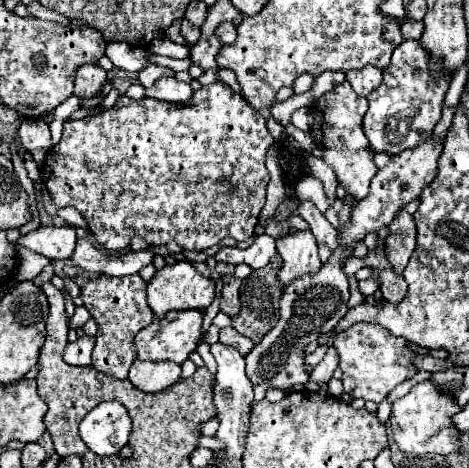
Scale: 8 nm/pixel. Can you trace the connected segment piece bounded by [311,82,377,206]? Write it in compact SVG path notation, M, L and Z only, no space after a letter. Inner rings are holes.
M343 82L335 86L335 90L323 94L313 108L313 116L317 120L311 128L311 134L323 146L323 152L325 152L323 160L335 170L339 184L349 194L353 194L355 198L353 206L369 194L369 182L377 172L377 166L373 162L373 152L369 148L369 140L363 134L363 126L361 126L365 112L367 112L367 100L355 94L349 82Z

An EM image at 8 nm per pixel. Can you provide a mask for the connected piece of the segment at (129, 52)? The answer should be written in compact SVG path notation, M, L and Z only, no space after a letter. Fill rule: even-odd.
M107 42L105 56L113 62L113 66L117 66L121 70L129 70L129 72L139 72L141 68L145 68L149 64L147 50L127 46L125 42Z

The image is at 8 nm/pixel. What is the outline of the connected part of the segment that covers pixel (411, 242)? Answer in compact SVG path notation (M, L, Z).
M401 210L385 236L385 254L395 274L401 274L415 250L415 222L413 216Z

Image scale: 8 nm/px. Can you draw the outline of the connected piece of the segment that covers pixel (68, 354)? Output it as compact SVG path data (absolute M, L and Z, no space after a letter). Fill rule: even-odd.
M81 336L75 342L69 342L65 348L63 360L71 366L91 366L91 352L95 346L95 338Z

